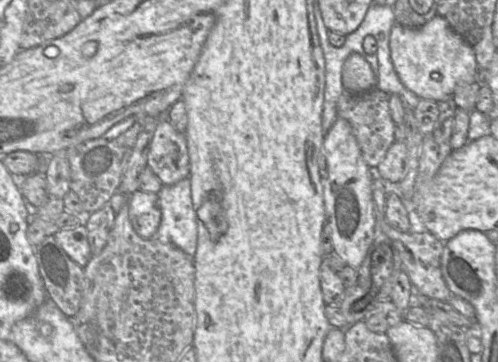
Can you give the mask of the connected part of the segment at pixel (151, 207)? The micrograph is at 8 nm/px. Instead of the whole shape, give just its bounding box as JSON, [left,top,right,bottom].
[128,190,161,239]

